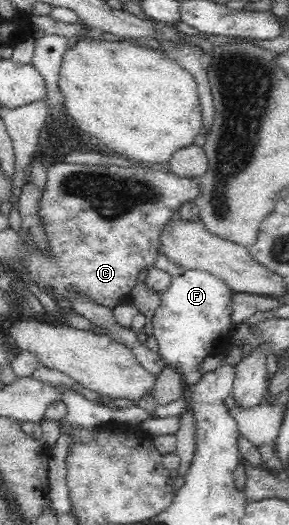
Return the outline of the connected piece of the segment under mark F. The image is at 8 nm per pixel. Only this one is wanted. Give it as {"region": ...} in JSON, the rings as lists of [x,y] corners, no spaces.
{"region":[[[159,254],[154,267],[170,273],[171,283],[161,292],[161,303],[155,310],[150,324],[157,340],[156,351],[164,362],[186,376],[193,386],[202,374],[196,373],[198,362],[206,356],[220,355],[231,342],[228,332],[232,329],[232,289],[225,281],[209,272],[182,269]]]}

